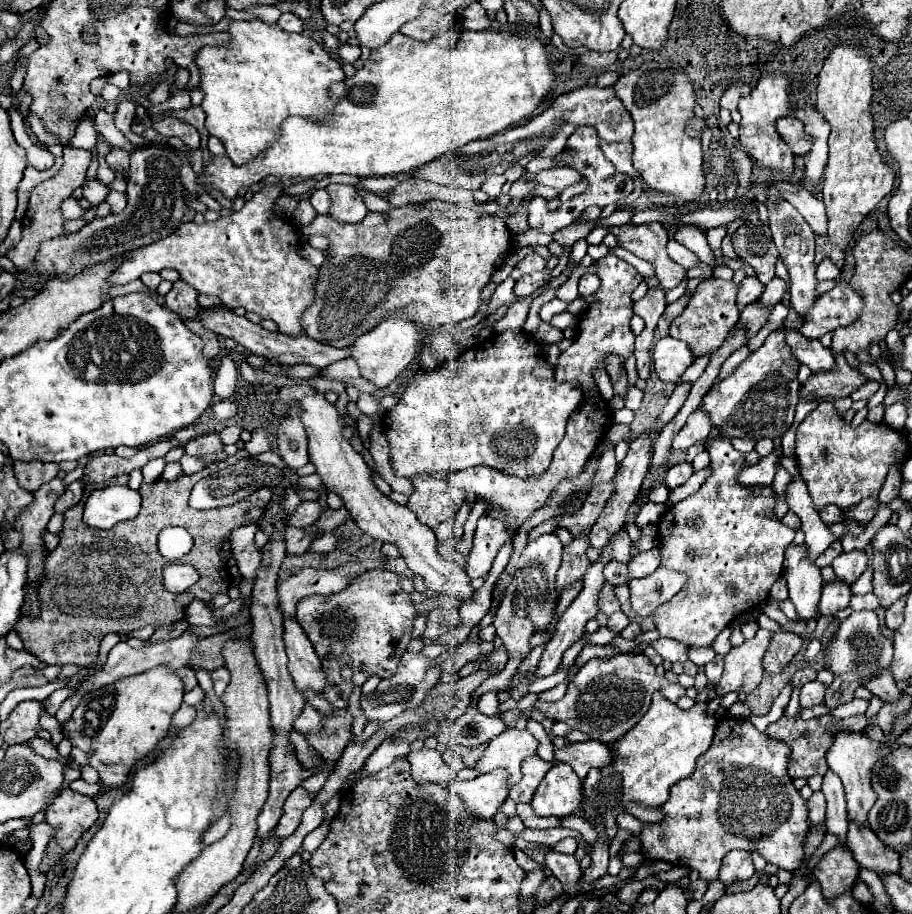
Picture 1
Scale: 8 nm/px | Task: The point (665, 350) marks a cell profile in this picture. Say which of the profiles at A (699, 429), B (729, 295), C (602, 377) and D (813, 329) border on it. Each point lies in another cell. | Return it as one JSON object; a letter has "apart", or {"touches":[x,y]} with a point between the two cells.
{"A":"apart","B":{"touches":[684,341]},"C":"apart","D":"apart"}

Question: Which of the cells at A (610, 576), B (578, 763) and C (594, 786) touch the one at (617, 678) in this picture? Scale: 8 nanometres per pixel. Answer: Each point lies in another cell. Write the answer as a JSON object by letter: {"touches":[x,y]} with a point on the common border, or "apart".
{"A":"apart","B":{"touches":[601,742]},"C":{"touches":[645,713]}}

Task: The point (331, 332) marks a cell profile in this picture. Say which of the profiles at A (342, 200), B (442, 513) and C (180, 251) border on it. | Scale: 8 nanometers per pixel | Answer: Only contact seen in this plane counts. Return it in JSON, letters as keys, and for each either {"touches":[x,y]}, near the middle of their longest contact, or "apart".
{"A":{"touches":[347,222]},"B":"apart","C":{"touches":[309,303]}}

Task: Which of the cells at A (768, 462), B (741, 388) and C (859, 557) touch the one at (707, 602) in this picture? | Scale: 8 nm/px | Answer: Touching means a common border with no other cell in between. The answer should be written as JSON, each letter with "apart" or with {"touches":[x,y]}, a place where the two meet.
{"A":{"touches":[749,485]},"B":{"touches":[721,434]},"C":"apart"}

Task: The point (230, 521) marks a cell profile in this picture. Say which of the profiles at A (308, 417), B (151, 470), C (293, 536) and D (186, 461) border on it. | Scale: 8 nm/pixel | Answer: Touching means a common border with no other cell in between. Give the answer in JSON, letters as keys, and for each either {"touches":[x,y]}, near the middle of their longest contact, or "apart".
{"A":"apart","B":{"touches":[151,482]},"C":"apart","D":{"touches":[195,472]}}

